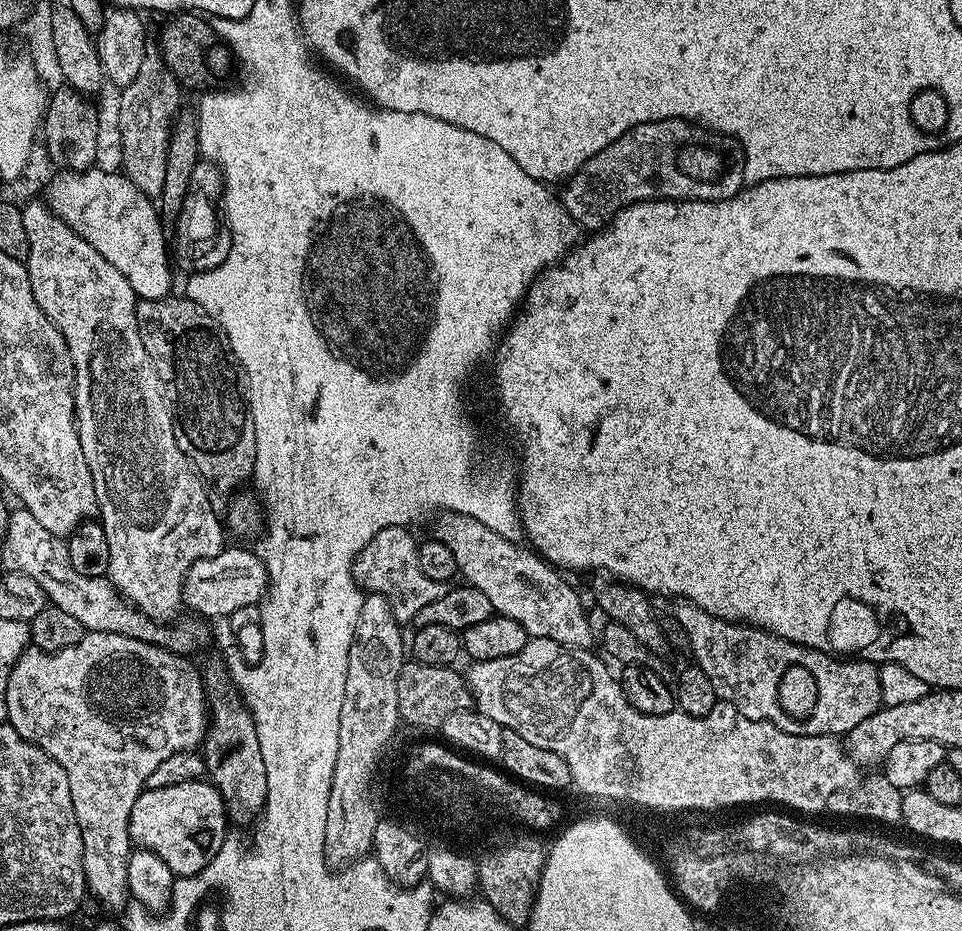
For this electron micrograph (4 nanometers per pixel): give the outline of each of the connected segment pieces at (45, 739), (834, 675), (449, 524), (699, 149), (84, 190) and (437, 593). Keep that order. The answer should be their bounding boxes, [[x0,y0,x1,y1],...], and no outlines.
[[6,631,210,909],[674,602,882,738],[431,512,596,649],[563,119,746,230],[46,166,174,299],[352,526,449,622]]

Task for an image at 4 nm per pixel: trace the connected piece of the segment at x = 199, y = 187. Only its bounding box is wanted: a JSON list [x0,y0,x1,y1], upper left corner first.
[174,158,224,274]

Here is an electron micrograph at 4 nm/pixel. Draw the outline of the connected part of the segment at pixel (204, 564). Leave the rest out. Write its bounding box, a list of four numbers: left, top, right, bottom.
[182,547,268,618]

